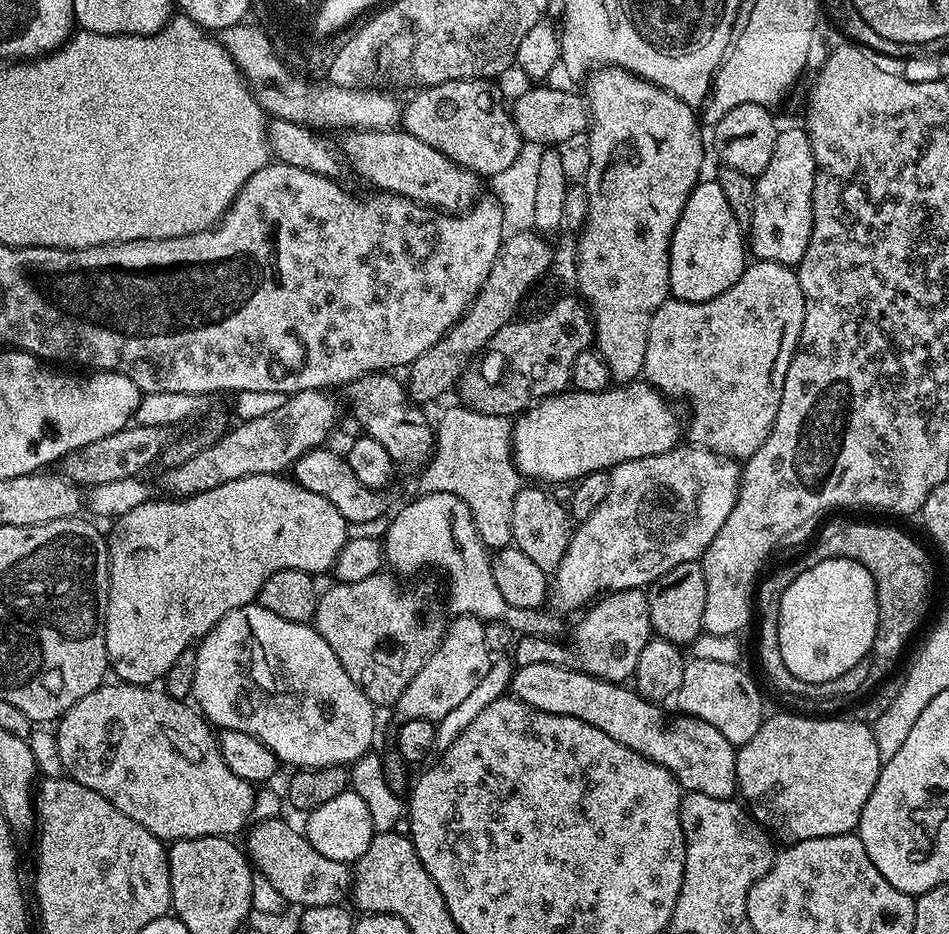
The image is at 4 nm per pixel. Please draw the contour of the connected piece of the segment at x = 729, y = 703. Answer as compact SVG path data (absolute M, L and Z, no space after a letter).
M689 659L684 665L682 686L678 686L674 697L674 704L680 707L683 715L710 722L710 726L714 726L714 730L734 746L750 742L766 719L762 701L748 700L744 704L748 688L744 685L744 672L740 667L739 663Z

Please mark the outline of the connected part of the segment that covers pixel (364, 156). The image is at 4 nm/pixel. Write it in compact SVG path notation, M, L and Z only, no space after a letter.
M352 130L345 136L348 137L342 140L342 149L351 171L353 168L366 183L373 184L371 186L373 189L381 192L393 192L396 196L413 200L415 204L425 204L428 208L449 214L468 211L481 195L481 177L450 162L444 154L438 154L438 150L434 150L434 146L426 146L426 142L422 142L422 138L414 138L414 134L403 130Z

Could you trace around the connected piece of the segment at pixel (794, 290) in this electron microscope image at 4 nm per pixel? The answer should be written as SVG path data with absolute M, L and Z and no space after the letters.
M756 260L749 263L744 269L742 278L730 286L718 298L710 298L706 302L686 302L669 298L654 310L654 318L650 318L650 334L646 334L646 358L644 359L643 379L658 391L669 398L676 396L689 396L696 403L696 413L692 416L692 425L687 425L686 436L693 445L714 451L718 455L727 456L737 462L746 462L766 442L766 438L772 432L774 422L778 418L778 406L782 402L782 386L786 382L786 370L790 370L790 362L796 353L798 338L802 334L802 322L804 321L804 299L802 298L802 286L796 277L795 267L769 260Z

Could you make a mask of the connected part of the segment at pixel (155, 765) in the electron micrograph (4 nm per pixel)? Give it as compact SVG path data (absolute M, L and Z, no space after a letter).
M105 682L90 694L86 694L86 698L74 702L74 706L70 706L70 710L66 710L64 715L60 717L54 731L58 742L58 754L62 754L62 766L65 773L71 779L77 780L82 786L102 794L102 798L106 798L106 802L110 802L118 810L122 810L122 814L126 814L126 818L146 826L146 830L150 830L150 834L154 834L159 840L171 842L173 840L185 840L186 838L198 838L199 836L232 838L237 835L235 832L242 831L241 833L243 833L245 831L244 823L253 819L252 807L256 801L257 789L248 781L238 778L238 774L234 774L234 770L230 770L230 766L226 766L226 762L220 753L220 742L213 725L209 724L207 719L191 703L176 700L159 687L123 682Z

